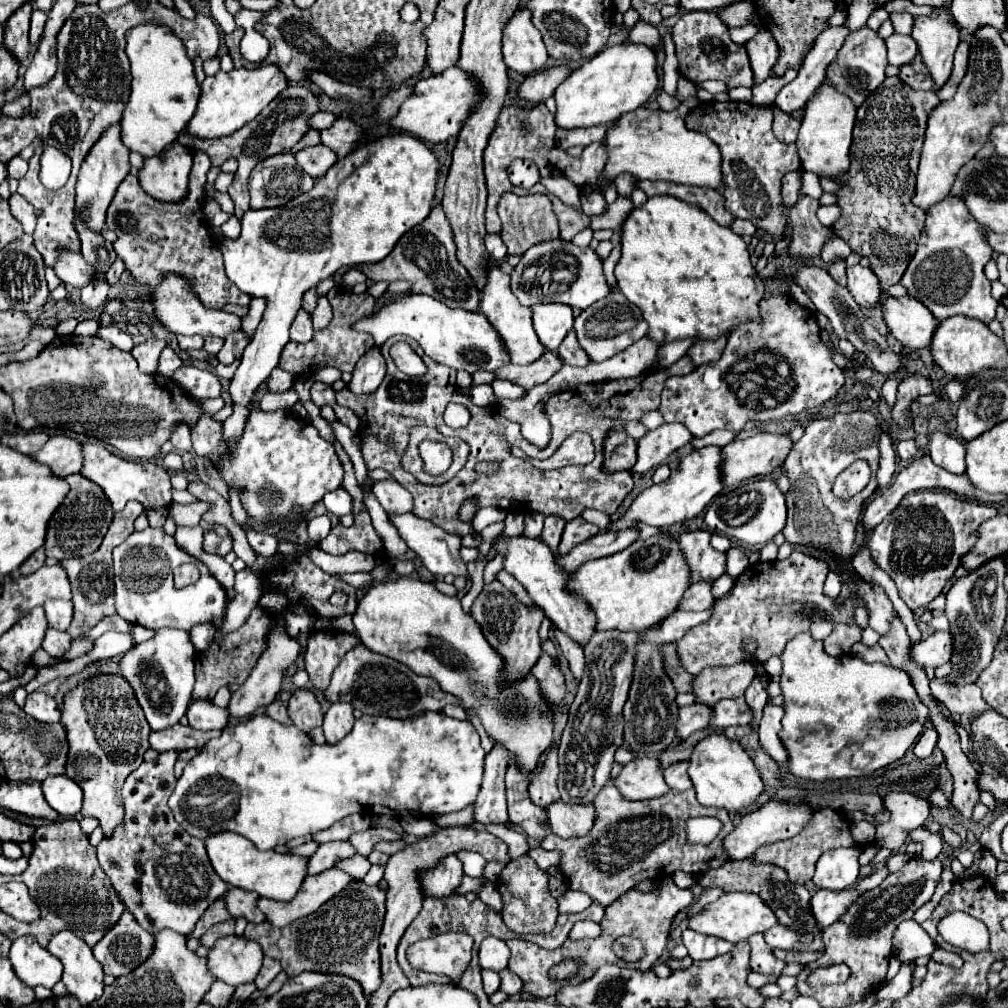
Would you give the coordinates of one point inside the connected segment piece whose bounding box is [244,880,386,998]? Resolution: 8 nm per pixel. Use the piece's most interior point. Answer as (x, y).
(355, 916)

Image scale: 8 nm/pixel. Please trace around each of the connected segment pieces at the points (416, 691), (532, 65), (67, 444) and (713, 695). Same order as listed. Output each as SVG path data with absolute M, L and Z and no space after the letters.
M358 646L350 650L342 662L336 666L332 674L330 686L324 690L324 698L328 702L350 702L354 708L360 708L362 714L382 716L388 714L390 718L410 718L426 710L440 712L446 704L460 704L460 700L440 688L436 680L426 676L414 674L406 664L396 662L388 656L380 656L370 652L366 646Z
M516 10L504 28L502 38L504 62L518 74L532 74L546 66L546 46L540 32L532 26L528 10Z
M52 434L50 440L30 458L36 460L38 464L46 464L50 470L54 470L56 476L62 476L62 478L82 468L80 442L64 434Z
M748 662L734 666L706 668L692 680L692 694L698 704L714 704L720 698L744 696L746 688L754 680L754 668Z

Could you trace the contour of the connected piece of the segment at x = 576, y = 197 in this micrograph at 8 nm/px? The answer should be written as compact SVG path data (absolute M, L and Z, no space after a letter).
M548 176L548 178L542 178L542 184L546 186L546 190L548 192L552 192L552 194L556 194L560 200L568 205L574 206L578 212L582 212L582 208L580 205L580 190L576 188L570 180L566 180L566 178L552 178L552 176Z

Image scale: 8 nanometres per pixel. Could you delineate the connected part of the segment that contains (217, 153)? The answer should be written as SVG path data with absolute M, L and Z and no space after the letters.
M288 86L282 94L278 94L278 100L270 102L270 108L266 108L266 112L260 112L260 116L258 116L258 120L254 120L254 124L246 124L246 128L242 128L242 132L234 132L230 136L222 136L222 138L214 138L214 140L200 140L200 138L194 138L194 136L188 136L186 132L182 132L178 136L178 142L190 150L206 152L214 166L220 166L230 156L234 156L240 162L238 170L236 170L236 180L232 182L228 194L230 194L232 202L236 204L236 218L242 220L244 212L250 210L248 176L250 176L252 168L258 164L258 160L264 160L264 158L274 156L274 154L290 152L290 148L308 130L308 118L318 110L320 110L318 98L312 94L310 88Z

